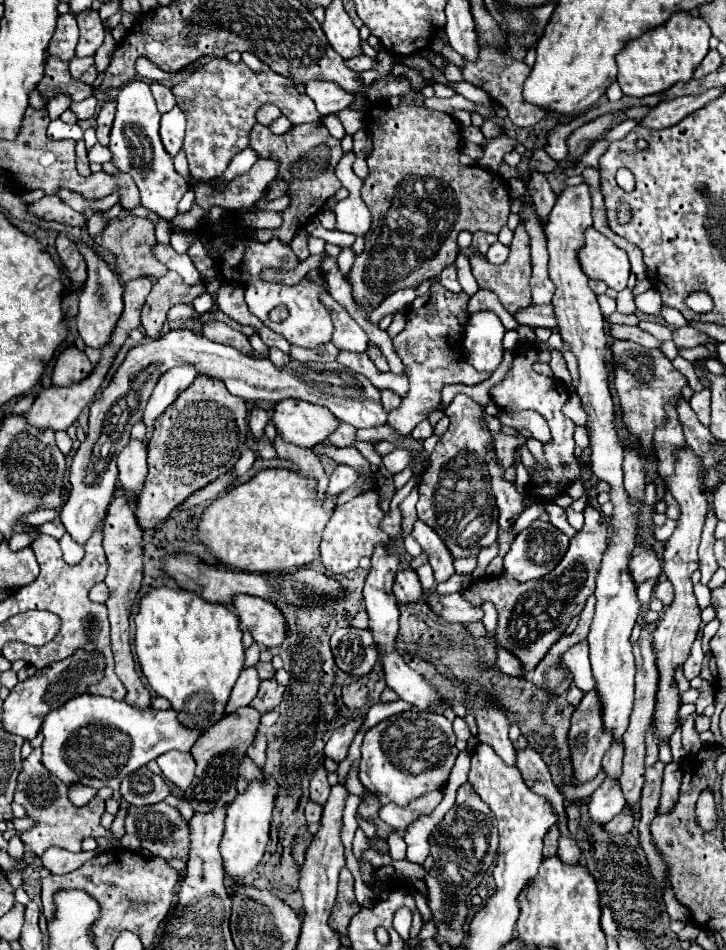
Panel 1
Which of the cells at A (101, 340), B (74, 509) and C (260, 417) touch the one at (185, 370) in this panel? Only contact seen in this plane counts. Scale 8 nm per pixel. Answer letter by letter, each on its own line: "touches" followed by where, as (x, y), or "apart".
A: apart
B: touches (163, 373)
C: apart

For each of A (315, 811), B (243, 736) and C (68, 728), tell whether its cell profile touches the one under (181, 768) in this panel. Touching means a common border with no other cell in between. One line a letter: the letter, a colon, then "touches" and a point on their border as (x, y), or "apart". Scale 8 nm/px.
A: apart
B: touches (194, 771)
C: touches (171, 750)

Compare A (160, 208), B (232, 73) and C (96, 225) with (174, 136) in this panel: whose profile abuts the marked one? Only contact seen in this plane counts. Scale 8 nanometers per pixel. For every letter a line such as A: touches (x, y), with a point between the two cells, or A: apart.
A: touches (161, 138)
B: touches (186, 124)
C: apart

